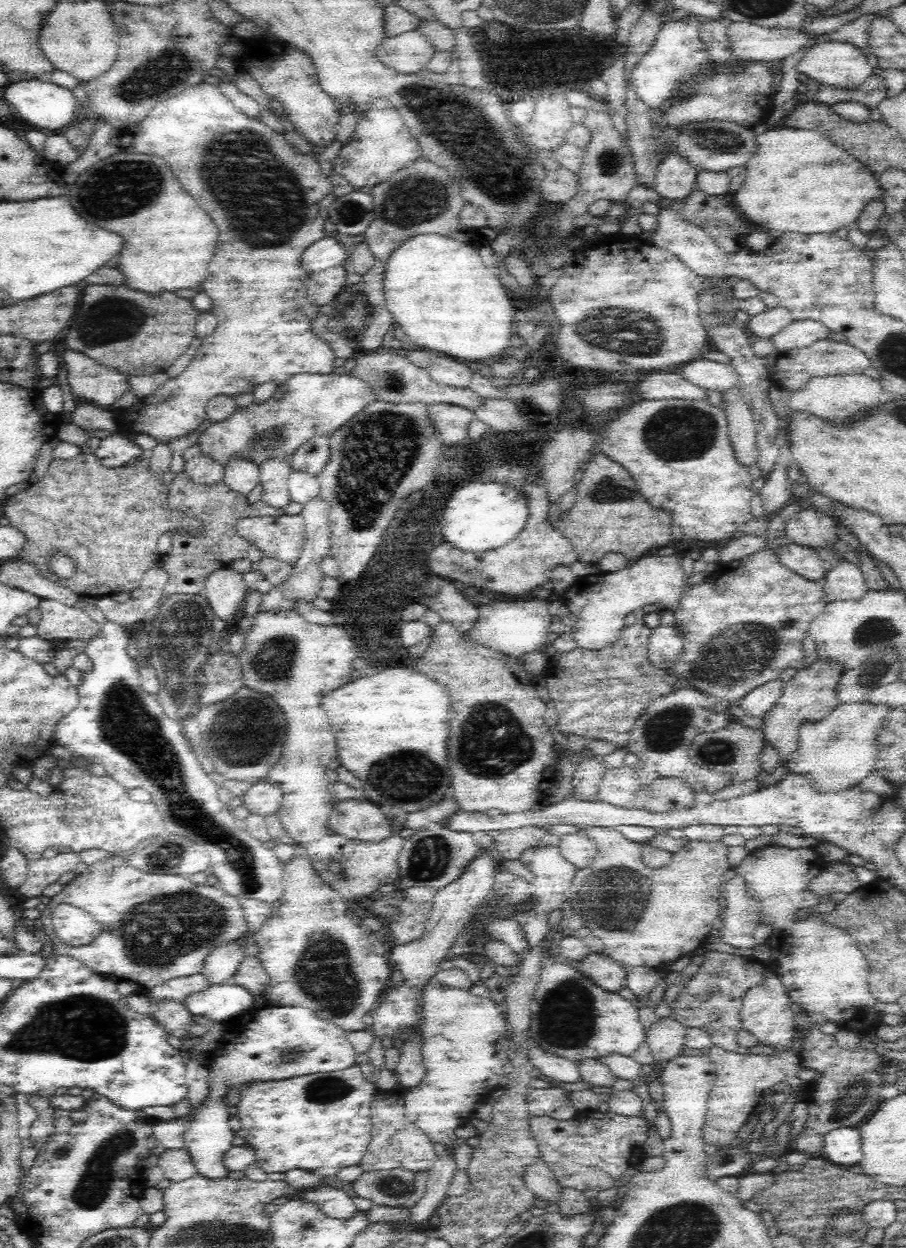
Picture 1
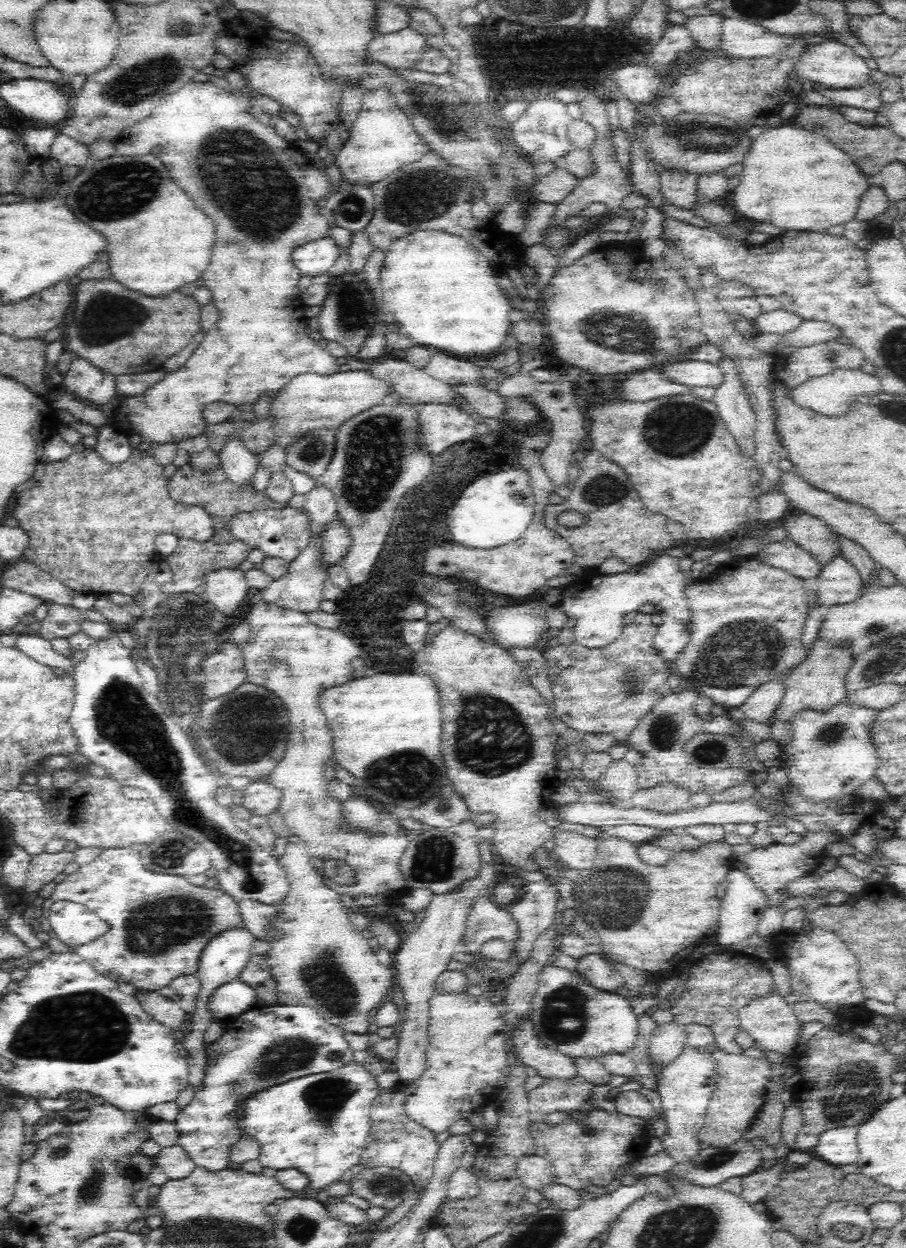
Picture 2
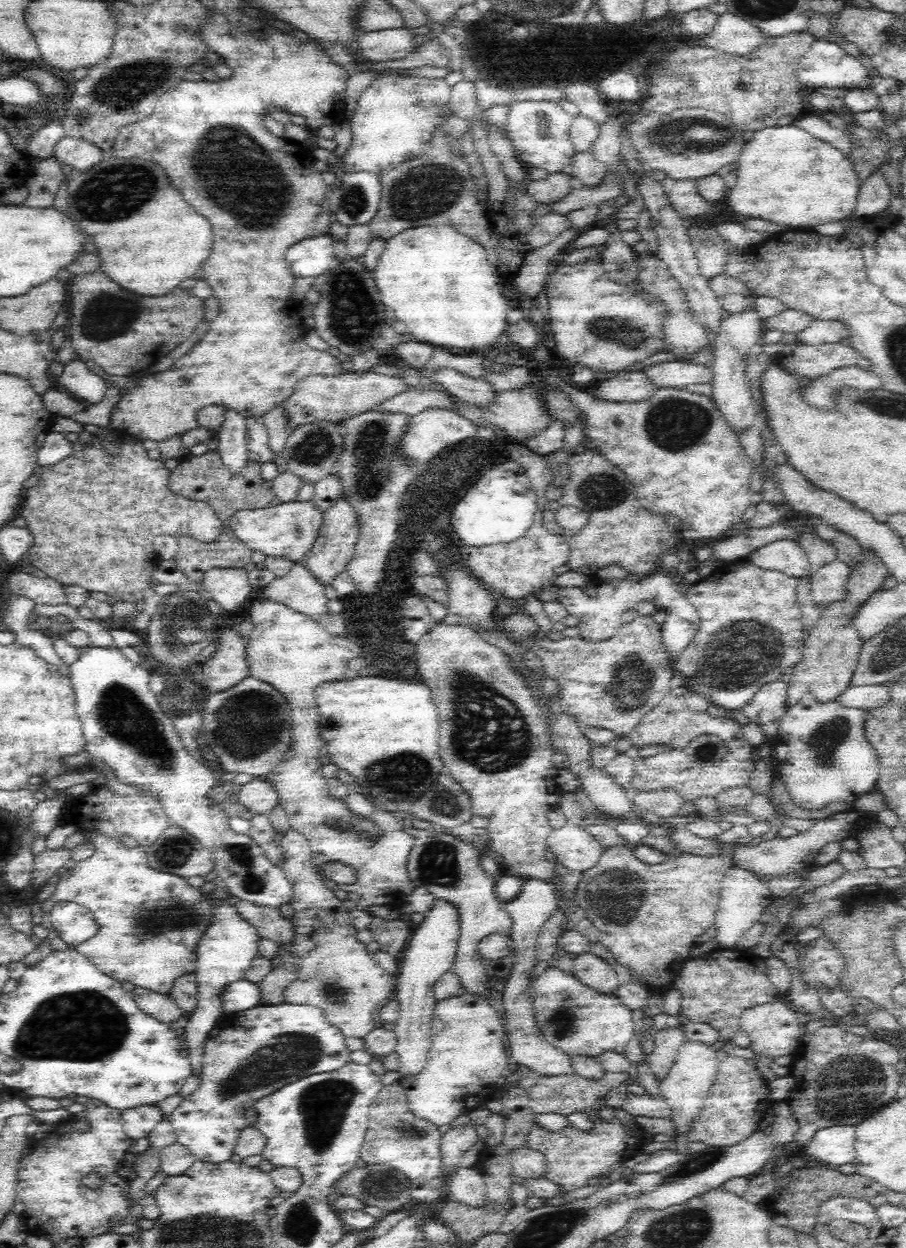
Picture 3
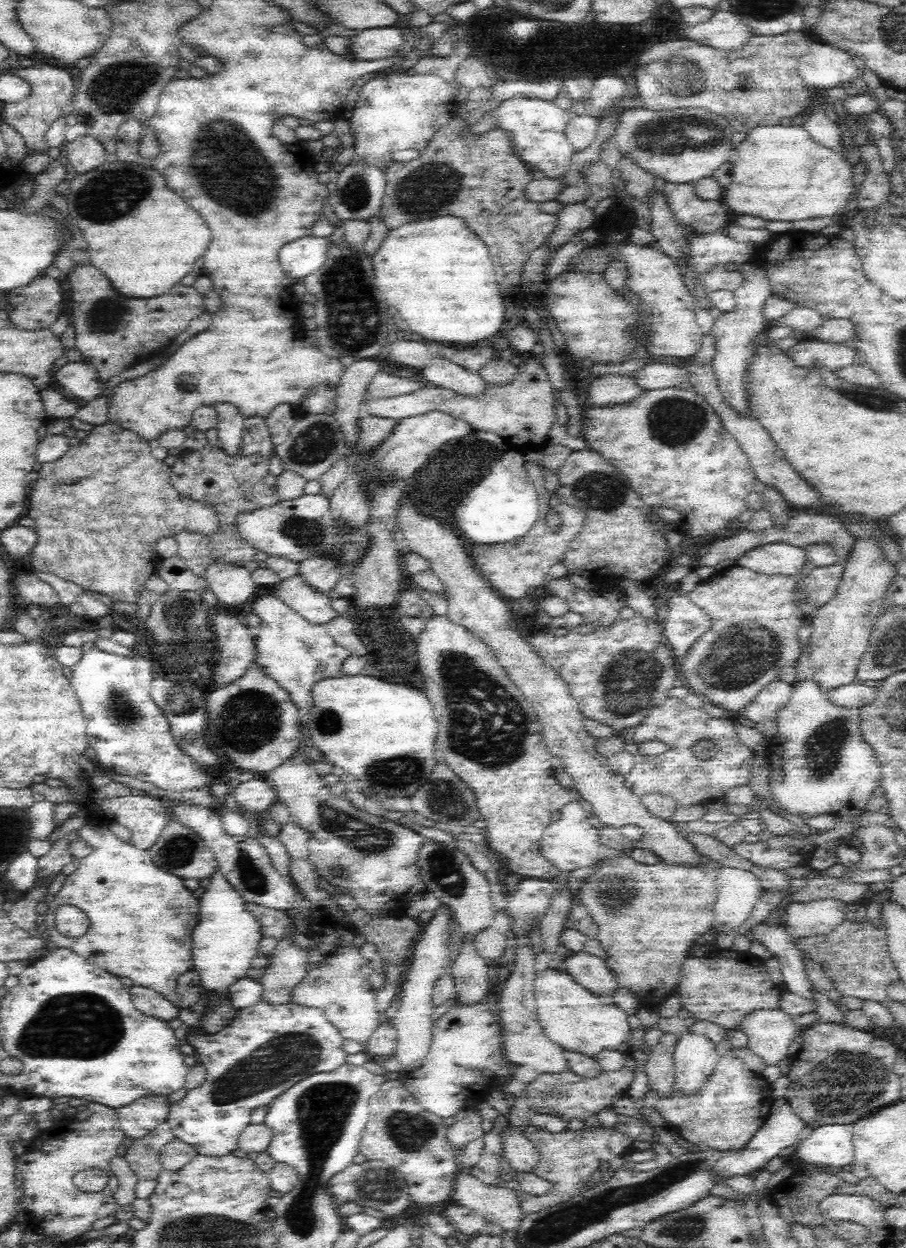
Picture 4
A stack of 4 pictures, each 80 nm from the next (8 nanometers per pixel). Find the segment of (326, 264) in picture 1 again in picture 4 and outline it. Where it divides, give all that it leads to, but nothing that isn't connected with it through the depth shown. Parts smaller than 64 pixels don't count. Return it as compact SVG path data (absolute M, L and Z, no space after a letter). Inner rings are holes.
M305 236L282 248L280 264L286 268L290 278L305 279L324 266L330 256L330 246L332 242L329 237Z

